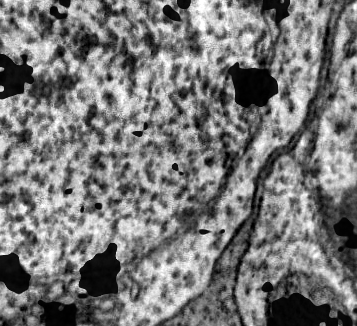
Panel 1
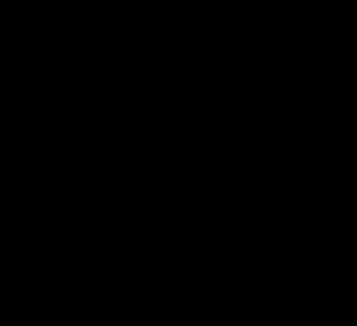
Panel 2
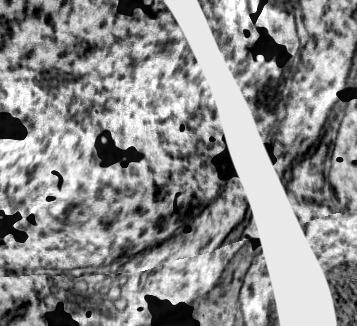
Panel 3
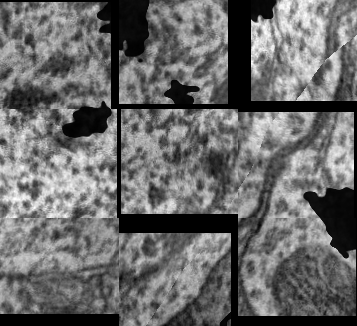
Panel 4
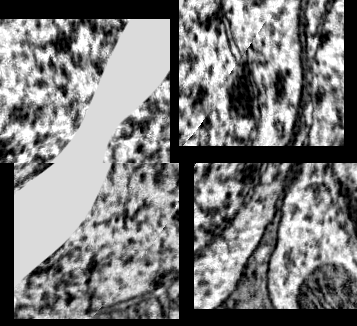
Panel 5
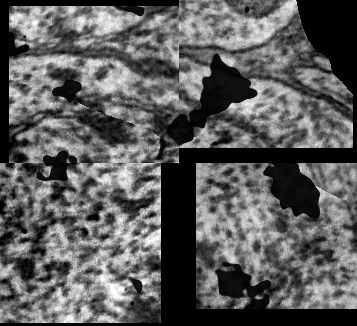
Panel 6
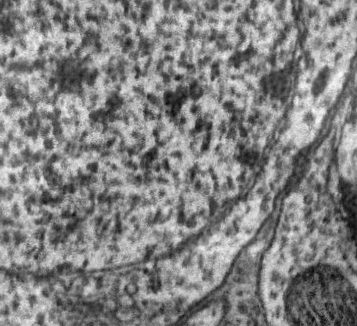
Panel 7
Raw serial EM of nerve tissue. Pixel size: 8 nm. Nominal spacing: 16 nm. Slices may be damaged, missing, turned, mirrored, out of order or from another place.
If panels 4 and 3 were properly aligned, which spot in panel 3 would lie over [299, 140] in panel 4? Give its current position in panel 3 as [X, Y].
[307, 149]

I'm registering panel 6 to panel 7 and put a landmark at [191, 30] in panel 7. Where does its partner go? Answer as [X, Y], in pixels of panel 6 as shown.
[61, 219]

